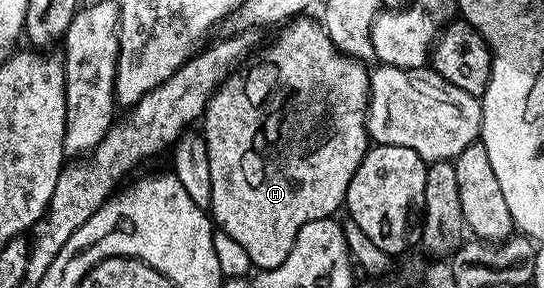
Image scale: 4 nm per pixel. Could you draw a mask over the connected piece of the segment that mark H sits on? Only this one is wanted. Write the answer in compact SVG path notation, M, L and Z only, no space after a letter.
M299 16L285 23L277 31L278 39L266 50L266 58L274 66L250 66L246 71L243 69L231 74L210 97L206 112L200 119L200 130L208 148L208 165L212 171L212 200L209 213L212 215L213 225L219 231L222 229L250 257L251 264L259 271L274 269L284 264L284 260L288 260L288 252L292 252L292 244L296 240L298 230L304 228L304 224L312 220L334 218L337 210L343 209L348 184L352 184L352 176L356 176L356 168L360 168L368 149L366 105L370 99L370 70L362 62L339 51L326 35L322 22L317 17L310 17Z

